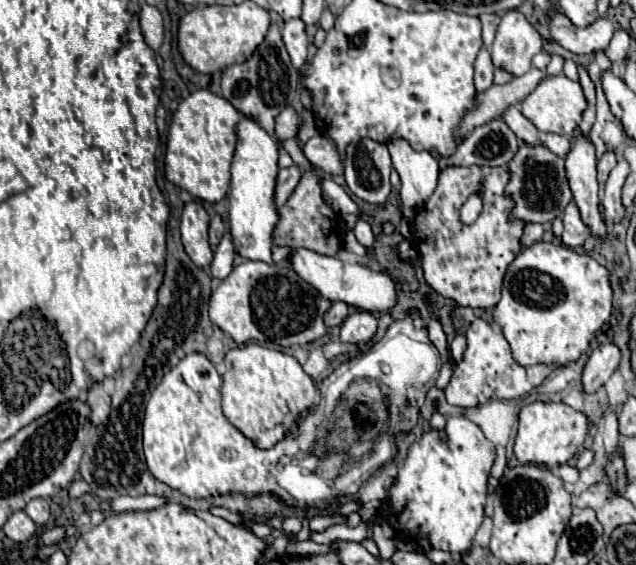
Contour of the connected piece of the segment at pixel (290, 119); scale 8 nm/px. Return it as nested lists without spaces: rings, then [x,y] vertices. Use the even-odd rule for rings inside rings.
[[[286,107],[276,117],[276,135],[278,139],[292,139],[298,137],[298,133],[300,133],[300,115],[292,107]]]

